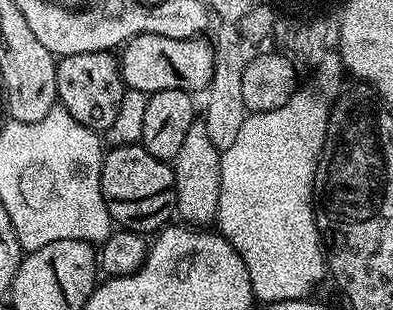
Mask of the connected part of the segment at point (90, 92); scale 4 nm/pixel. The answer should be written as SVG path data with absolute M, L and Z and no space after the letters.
M93 51L83 55L63 55L57 60L58 103L80 125L91 127L99 133L106 133L116 119L124 92L120 82L118 59L110 51Z

